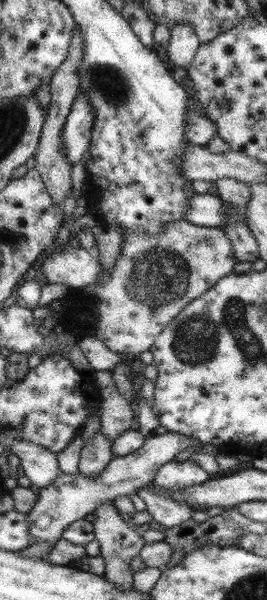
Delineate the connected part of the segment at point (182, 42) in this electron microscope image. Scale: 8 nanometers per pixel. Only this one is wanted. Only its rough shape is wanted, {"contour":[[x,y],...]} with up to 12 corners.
{"contour":[[187,22],[169,32],[166,56],[187,68],[198,51],[198,37]]}

